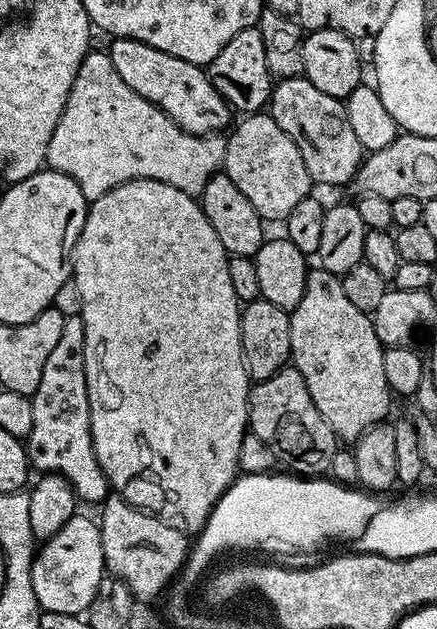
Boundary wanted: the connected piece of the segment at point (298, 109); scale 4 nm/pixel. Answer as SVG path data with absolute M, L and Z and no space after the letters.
M305 76L283 78L273 83L268 113L276 120L276 124L280 124L280 128L284 128L284 132L288 132L292 144L300 148L300 156L304 156L304 168L308 168L311 183L318 185L319 182L322 186L342 186L353 179L354 173L362 165L364 151L360 140L356 140L356 132L352 132L352 124L348 124L346 107L339 99L320 92L320 88L316 88L316 84L309 82Z

